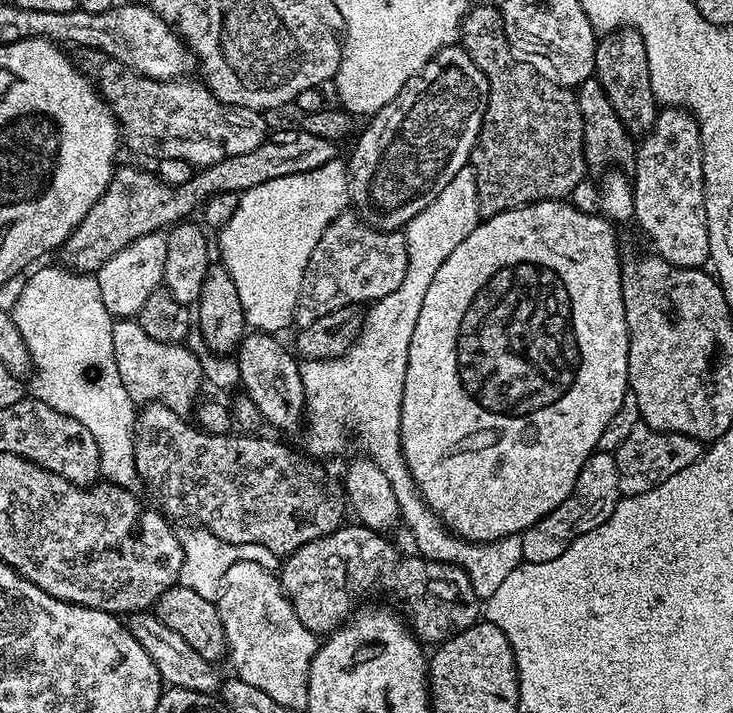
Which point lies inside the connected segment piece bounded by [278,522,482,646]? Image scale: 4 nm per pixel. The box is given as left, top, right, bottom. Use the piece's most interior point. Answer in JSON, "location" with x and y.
{"location":[323,580]}

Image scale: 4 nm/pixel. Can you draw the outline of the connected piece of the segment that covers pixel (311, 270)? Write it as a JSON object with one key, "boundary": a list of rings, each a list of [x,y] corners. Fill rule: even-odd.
{"boundary":[[[355,211],[341,212],[338,218],[334,218],[334,222],[330,222],[330,226],[326,226],[322,238],[318,238],[318,246],[314,246],[314,254],[310,254],[306,274],[302,278],[300,297],[296,303],[295,323],[300,328],[305,328],[310,326],[310,322],[334,310],[363,305],[363,300],[368,300],[367,302],[381,300],[383,296],[402,286],[402,278],[406,278],[407,265],[408,247],[404,241],[403,231],[380,232],[377,228],[365,224]]]}

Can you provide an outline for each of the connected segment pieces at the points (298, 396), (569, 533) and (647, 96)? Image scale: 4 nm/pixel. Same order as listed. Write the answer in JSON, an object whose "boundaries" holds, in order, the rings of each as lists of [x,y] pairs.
{"boundaries":[[[[249,331],[234,353],[240,371],[240,384],[248,392],[263,416],[263,423],[280,432],[292,432],[301,427],[304,411],[304,387],[300,377],[300,364],[291,351],[284,352],[275,335]]],[[[599,450],[593,452],[582,466],[578,482],[574,482],[574,490],[570,490],[566,502],[562,502],[562,506],[558,506],[550,514],[534,522],[534,526],[520,533],[524,563],[554,562],[554,558],[558,558],[562,550],[566,550],[566,546],[574,542],[574,538],[594,530],[594,526],[602,526],[602,522],[606,522],[606,518],[614,514],[614,506],[621,498],[615,455]]],[[[619,28],[603,33],[596,42],[596,71],[594,78],[606,90],[614,114],[622,118],[622,126],[633,137],[642,138],[654,126],[658,101],[650,86],[650,66],[646,62],[646,46],[636,28]]]]}

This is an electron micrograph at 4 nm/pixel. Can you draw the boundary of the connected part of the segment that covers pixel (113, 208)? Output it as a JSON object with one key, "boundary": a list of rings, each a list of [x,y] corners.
{"boundary":[[[302,126],[280,128],[277,132],[275,129],[269,131],[258,150],[250,150],[250,154],[238,154],[208,168],[201,168],[190,182],[177,188],[165,184],[159,175],[152,173],[151,176],[150,173],[139,172],[136,168],[117,167],[102,198],[98,198],[90,214],[86,214],[86,218],[78,222],[78,226],[68,235],[66,242],[60,245],[59,263],[73,272],[95,274],[103,264],[110,262],[110,258],[114,258],[114,254],[118,254],[118,250],[126,250],[130,242],[191,217],[188,215],[195,208],[197,211],[212,193],[239,194],[262,182],[274,182],[274,178],[307,176],[318,170],[318,166],[337,159],[336,148],[337,145],[333,141],[318,138],[318,134],[310,134]]]}

